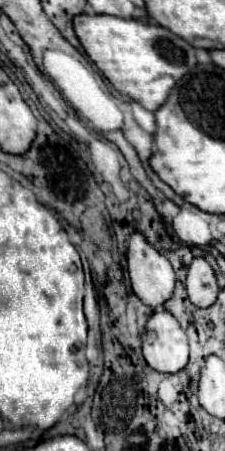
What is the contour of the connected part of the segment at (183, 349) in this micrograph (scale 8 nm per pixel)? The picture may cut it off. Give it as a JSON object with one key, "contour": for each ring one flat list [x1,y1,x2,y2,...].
{"contour":[[156,307,142,335,146,363,162,373,178,373,188,363,188,339,178,319,164,307]]}

